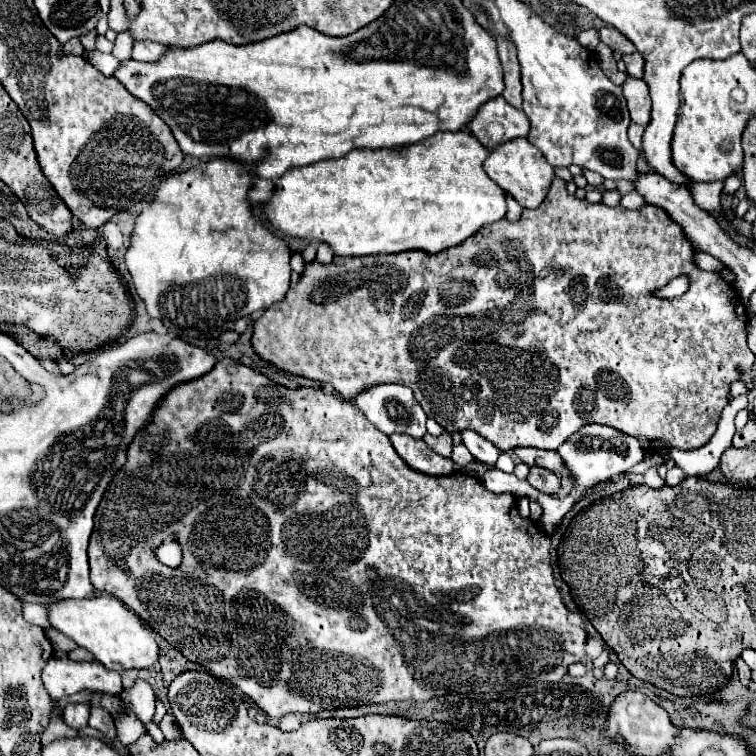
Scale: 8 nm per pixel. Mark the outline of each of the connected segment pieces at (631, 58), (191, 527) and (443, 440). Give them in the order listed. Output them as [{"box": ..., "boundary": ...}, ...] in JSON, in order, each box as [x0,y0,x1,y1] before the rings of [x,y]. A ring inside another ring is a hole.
[{"box":[622,52,644,78],"boundary":[[[638,52],[628,54],[628,56],[624,56],[622,60],[624,60],[624,64],[626,64],[626,72],[628,72],[630,76],[634,76],[634,78],[642,78],[642,74],[644,74],[644,58],[642,58]]]},{"box":[88,358,588,718],"boundary":[[[232,358],[220,360],[206,376],[196,378],[192,382],[186,382],[182,386],[176,386],[170,390],[170,396],[162,400],[158,410],[154,412],[154,422],[150,426],[144,426],[134,442],[130,444],[128,450],[128,460],[126,466],[114,476],[114,482],[110,482],[94,518],[94,532],[90,536],[90,546],[88,546],[88,556],[90,556],[90,582],[98,592],[106,592],[114,598],[118,598],[122,604],[126,604],[134,614],[140,616],[144,624],[148,624],[154,632],[158,632],[172,648],[180,650],[190,662],[200,664],[204,670],[218,678],[226,678],[232,684],[236,684],[246,696],[250,696],[268,716],[280,718],[290,712],[320,712],[320,710],[334,710],[334,708],[346,708],[346,706],[362,706],[362,704],[386,704],[392,700],[430,700],[438,696],[442,690],[434,690],[434,684],[452,684],[452,690],[486,690],[486,692],[504,692],[510,688],[520,688],[528,684],[538,684],[538,682],[560,682],[562,676],[568,672],[570,664],[582,662],[586,656],[586,640],[588,634],[582,628],[576,628],[568,622],[568,608],[560,598],[560,592],[554,584],[554,570],[550,564],[550,536],[544,532],[544,528],[530,518],[522,518],[518,508],[516,508],[516,498],[512,494],[494,494],[484,488],[484,484],[476,476],[468,476],[462,472],[448,474],[448,476],[430,476],[424,472],[418,472],[410,468],[394,450],[390,438],[382,432],[378,432],[368,418],[362,414],[362,410],[354,402],[342,400],[338,394],[326,394],[322,388],[286,388],[280,384],[272,384],[272,380],[260,372],[256,372],[250,366],[244,366],[240,362],[234,362]],[[164,538],[174,538],[180,542],[184,558],[178,568],[168,568],[164,566],[152,546],[160,546]],[[282,670],[290,670],[290,674],[280,676]]]},{"box":[424,432,452,456],"boundary":[[[444,432],[442,436],[430,436],[430,434],[426,434],[424,440],[426,440],[426,444],[428,444],[434,452],[438,452],[438,454],[442,454],[442,456],[450,456],[450,452],[452,452],[452,438],[450,438],[448,432]]]}]

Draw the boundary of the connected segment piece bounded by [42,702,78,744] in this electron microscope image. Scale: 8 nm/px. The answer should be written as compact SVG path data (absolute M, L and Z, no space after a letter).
M52 702L52 716L50 716L50 724L48 728L44 730L42 734L42 744L48 744L56 738L70 738L70 736L78 736L78 730L70 728L66 722L64 722L64 716L58 712L56 708L56 702Z

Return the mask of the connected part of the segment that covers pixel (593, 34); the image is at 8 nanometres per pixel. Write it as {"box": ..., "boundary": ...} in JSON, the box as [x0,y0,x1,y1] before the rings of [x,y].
{"box":[576,28,600,50],"boundary":[[[596,28],[584,30],[584,32],[580,32],[580,34],[576,36],[576,40],[578,40],[582,46],[586,46],[588,50],[594,50],[594,48],[598,46],[598,42],[600,42],[600,38],[598,38],[598,30],[596,30]]]}

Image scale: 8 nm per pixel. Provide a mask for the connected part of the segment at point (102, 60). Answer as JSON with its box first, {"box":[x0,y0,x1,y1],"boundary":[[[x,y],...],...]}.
{"box":[88,50,118,76],"boundary":[[[92,50],[92,52],[88,52],[88,62],[96,68],[96,70],[100,70],[104,76],[112,76],[114,74],[114,70],[118,68],[118,60],[112,56],[112,54],[102,54],[102,52],[98,52],[98,50]]]}

